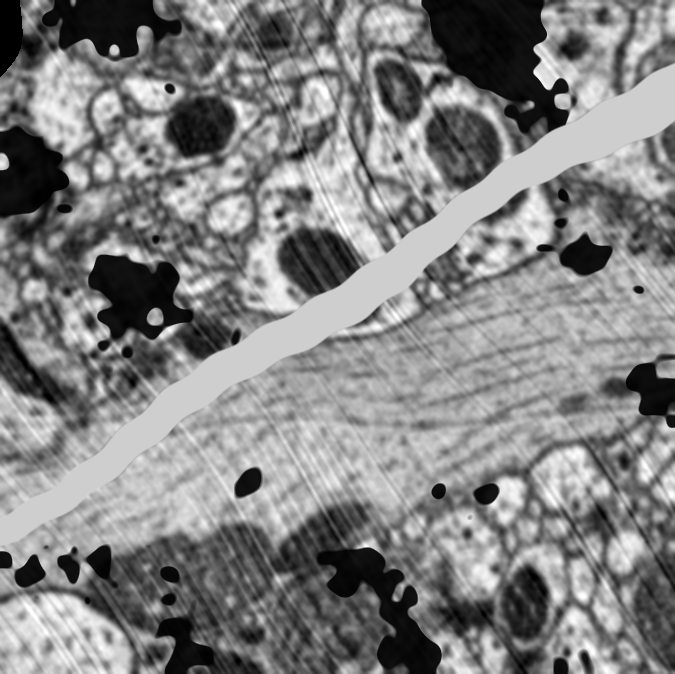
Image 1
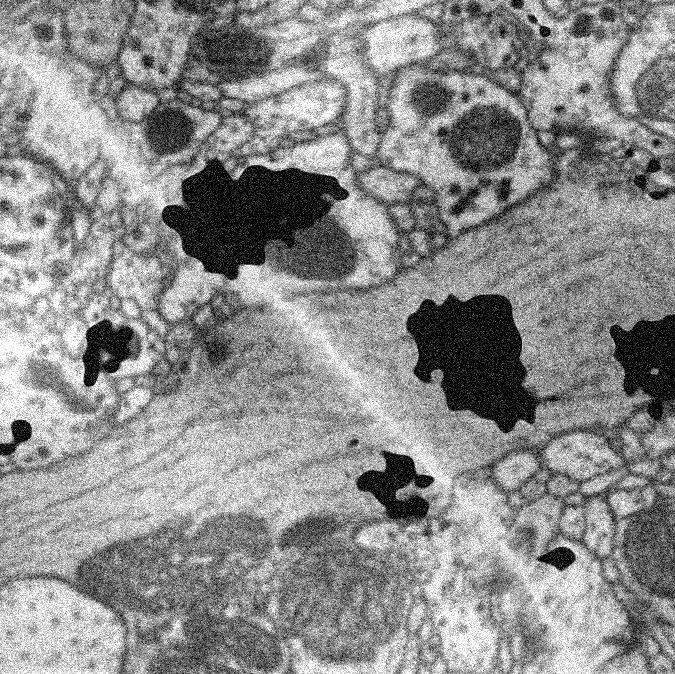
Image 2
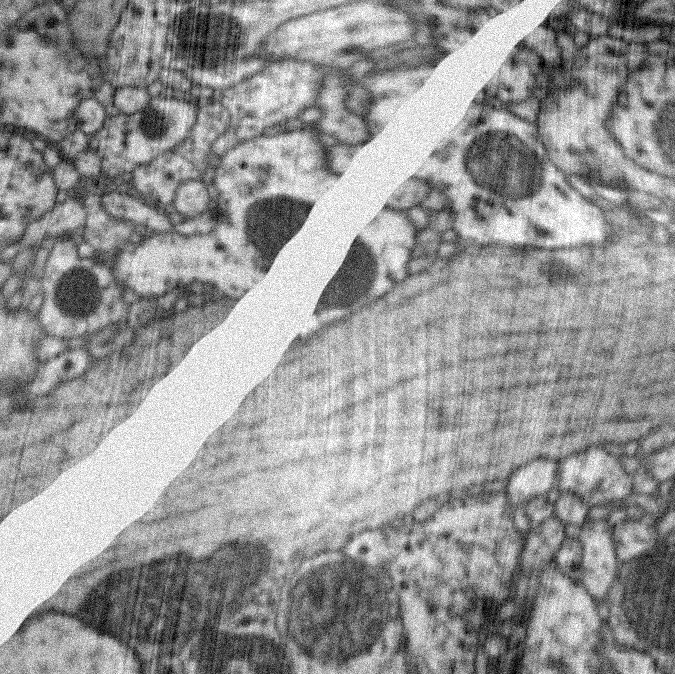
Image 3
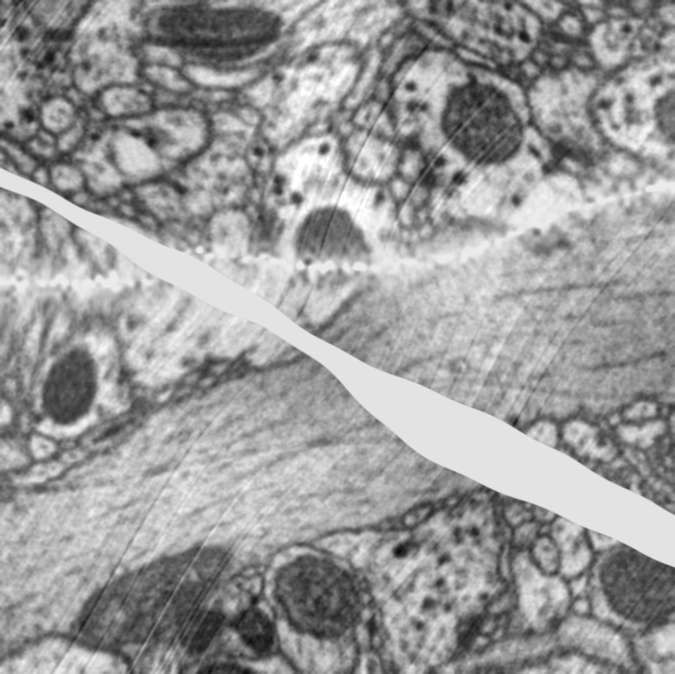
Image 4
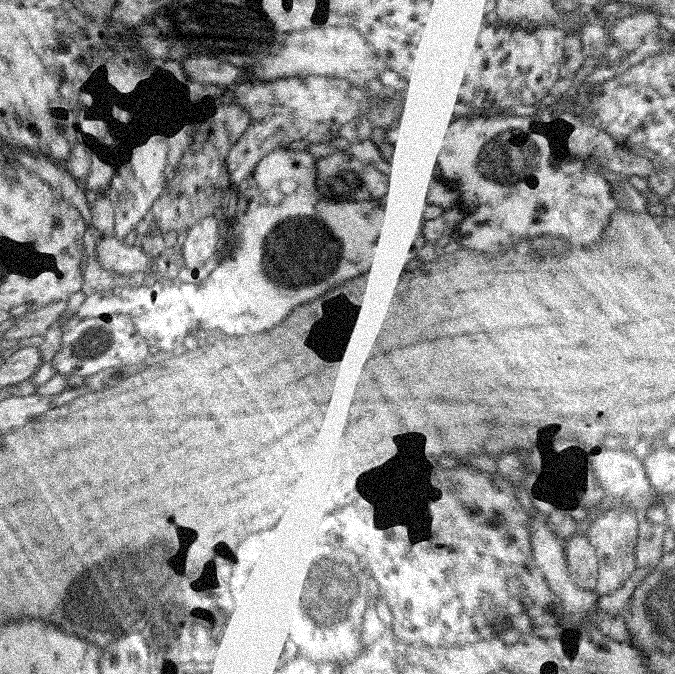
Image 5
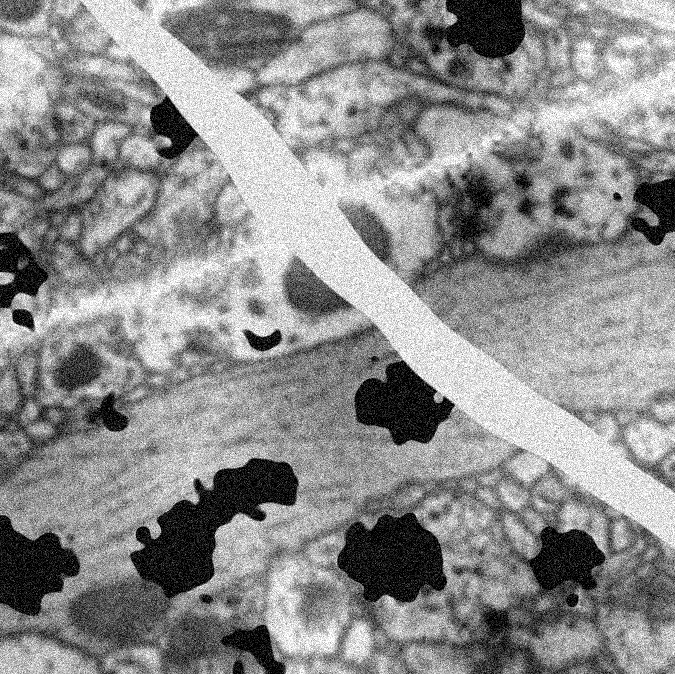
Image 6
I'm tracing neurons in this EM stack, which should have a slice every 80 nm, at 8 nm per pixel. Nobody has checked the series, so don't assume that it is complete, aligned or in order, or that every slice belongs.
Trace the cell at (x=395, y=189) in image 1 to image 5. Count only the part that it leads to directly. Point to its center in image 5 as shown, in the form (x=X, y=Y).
(x=341, y=176)

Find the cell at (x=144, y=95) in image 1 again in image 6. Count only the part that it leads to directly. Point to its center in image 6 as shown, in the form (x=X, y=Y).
(x=138, y=151)

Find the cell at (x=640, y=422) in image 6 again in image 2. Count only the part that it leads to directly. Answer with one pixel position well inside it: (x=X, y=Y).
(x=665, y=439)

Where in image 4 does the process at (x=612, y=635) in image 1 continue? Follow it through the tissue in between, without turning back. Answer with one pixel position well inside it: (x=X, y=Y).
(x=569, y=531)

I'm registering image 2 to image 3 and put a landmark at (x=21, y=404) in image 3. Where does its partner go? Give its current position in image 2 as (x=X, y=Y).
(x=94, y=438)

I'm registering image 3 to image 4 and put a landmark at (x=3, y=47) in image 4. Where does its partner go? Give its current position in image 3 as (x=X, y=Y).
(x=52, y=55)

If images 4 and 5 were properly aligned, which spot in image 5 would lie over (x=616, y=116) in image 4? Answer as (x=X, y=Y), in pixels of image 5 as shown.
(x=630, y=111)

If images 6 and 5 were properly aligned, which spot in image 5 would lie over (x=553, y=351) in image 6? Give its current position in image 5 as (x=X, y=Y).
(x=547, y=366)

